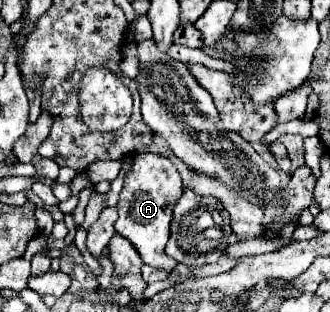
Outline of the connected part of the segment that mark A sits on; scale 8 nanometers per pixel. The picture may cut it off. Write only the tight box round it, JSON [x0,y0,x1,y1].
[114,153,182,271]

